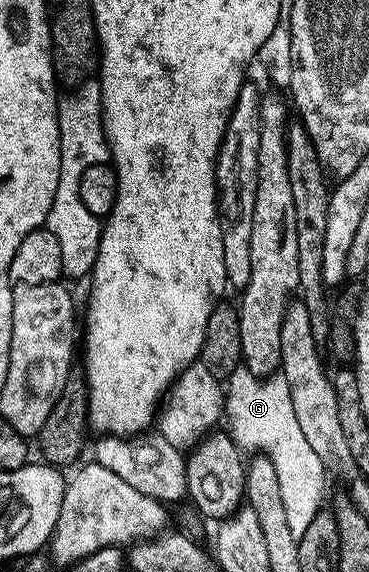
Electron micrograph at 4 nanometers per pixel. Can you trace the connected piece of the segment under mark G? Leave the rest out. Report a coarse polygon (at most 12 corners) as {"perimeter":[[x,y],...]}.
{"perimeter":[[238,368],[224,412],[237,448],[275,465],[287,527],[322,512],[327,474],[287,379]]}

